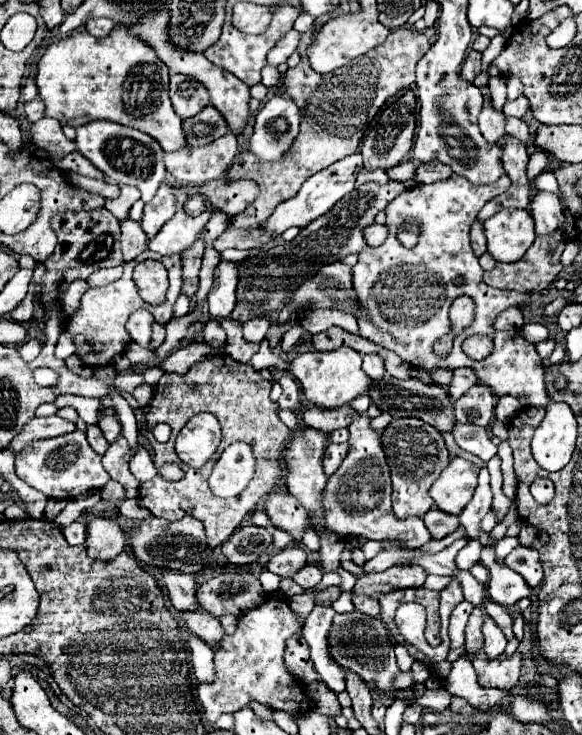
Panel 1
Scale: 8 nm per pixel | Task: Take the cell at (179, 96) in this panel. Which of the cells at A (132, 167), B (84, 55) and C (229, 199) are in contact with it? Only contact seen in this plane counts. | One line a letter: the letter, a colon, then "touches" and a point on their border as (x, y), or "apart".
A: apart
B: touches (170, 100)
C: apart

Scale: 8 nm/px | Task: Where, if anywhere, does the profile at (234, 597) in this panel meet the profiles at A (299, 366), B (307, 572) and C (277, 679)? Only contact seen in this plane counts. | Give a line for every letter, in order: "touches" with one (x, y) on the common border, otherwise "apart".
A: apart
B: apart
C: touches (253, 608)

